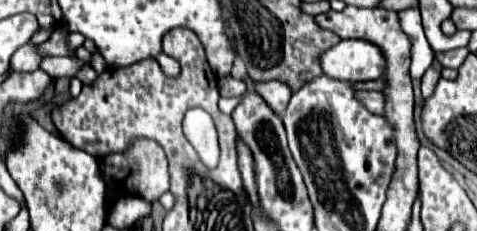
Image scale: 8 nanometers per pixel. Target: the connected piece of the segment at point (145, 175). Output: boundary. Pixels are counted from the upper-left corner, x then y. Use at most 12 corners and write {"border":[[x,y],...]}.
{"border":[[150,139],[98,157],[106,199],[152,203],[170,187]]}

